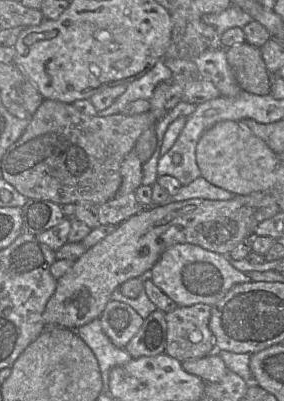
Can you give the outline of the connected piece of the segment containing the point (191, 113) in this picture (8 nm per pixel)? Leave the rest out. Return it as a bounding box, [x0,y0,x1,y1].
[155,100,251,186]

